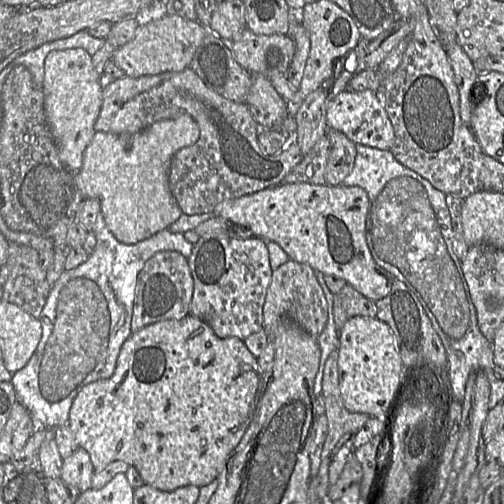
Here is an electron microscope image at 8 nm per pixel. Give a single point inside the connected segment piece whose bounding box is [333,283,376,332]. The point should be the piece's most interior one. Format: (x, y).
(348, 302)

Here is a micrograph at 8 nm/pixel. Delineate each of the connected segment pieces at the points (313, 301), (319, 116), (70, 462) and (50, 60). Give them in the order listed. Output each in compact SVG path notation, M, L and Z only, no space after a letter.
M289 259L273 271L264 309L263 329L271 338L283 317L288 317L311 336L317 338L323 332L328 320L328 306L314 269L308 264Z
M362 38L353 50L349 51L342 58L335 61L330 77L323 81L314 91L312 91L296 110L294 115L294 119L297 124L295 139L303 157L309 153L309 151L322 136L326 135L328 127L326 119L327 107L340 92L347 88L349 80L356 73L359 59L362 59L365 54L368 43L369 41Z
M78 448L72 456L63 460L60 478L83 493L91 488L93 474L89 453L83 448Z
M71 48L50 52L44 62L44 110L61 161L78 173L84 152L94 134L94 124L102 107L103 88L85 49Z

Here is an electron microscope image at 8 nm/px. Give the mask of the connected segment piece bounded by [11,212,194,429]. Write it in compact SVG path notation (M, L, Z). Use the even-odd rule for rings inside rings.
M100 212L93 229L96 248L88 260L71 270L64 270L52 286L40 316L42 338L28 364L13 374L11 383L18 400L25 406L40 428L55 429L67 424L72 403L88 384L112 377L123 344L132 335L131 322L136 297L138 277L147 261L161 251L176 251L189 259L194 244L184 234L163 230L154 236L126 245L119 242L108 229Z

